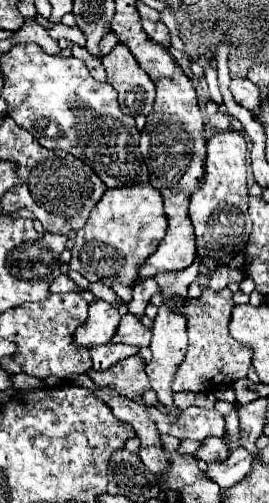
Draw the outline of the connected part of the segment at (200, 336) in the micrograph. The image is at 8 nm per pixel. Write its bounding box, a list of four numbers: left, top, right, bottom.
[174,288,250,392]

